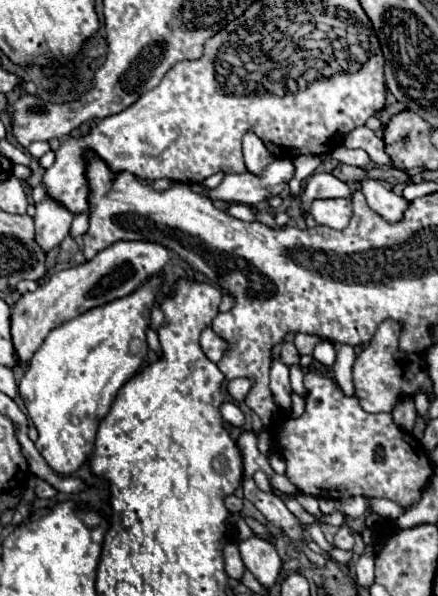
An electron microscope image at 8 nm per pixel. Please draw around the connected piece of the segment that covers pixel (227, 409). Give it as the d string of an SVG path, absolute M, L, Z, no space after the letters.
M225 401L225 403L221 403L221 415L223 415L223 419L225 421L229 421L229 423L233 423L235 427L241 427L243 425L243 421L245 421L245 417L243 417L243 413L241 413L241 409L237 407L237 405L233 405L233 403L229 403L229 401Z

